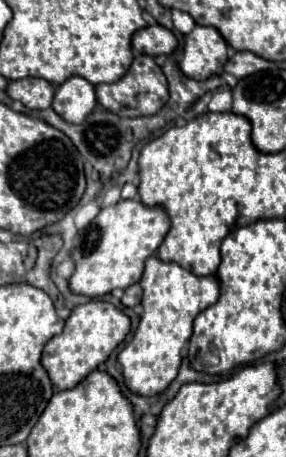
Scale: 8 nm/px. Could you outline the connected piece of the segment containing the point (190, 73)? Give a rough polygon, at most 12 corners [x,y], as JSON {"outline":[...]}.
{"outline":[[196,26],[178,66],[192,80],[222,72],[228,46],[220,32]]}

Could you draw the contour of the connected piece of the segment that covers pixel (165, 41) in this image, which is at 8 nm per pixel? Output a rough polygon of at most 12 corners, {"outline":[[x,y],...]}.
{"outline":[[140,28],[132,46],[142,54],[170,54],[178,40],[168,28]]}

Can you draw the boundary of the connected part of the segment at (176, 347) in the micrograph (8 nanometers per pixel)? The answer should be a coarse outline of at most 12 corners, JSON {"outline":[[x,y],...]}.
{"outline":[[158,256],[142,274],[142,318],[118,354],[132,392],[164,392],[194,318],[220,296]]}

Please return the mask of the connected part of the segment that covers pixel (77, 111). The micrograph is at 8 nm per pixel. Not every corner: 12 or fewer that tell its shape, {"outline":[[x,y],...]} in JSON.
{"outline":[[72,76],[56,88],[54,112],[72,124],[96,106],[94,86]]}

